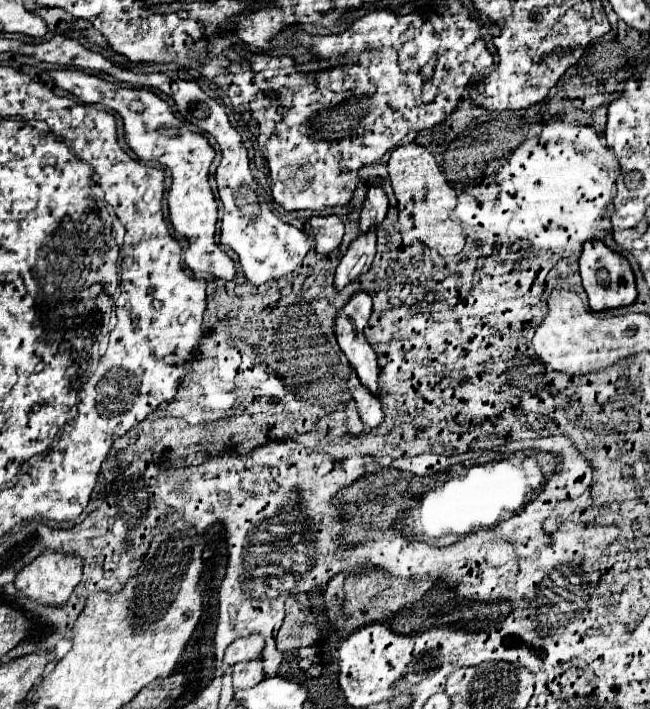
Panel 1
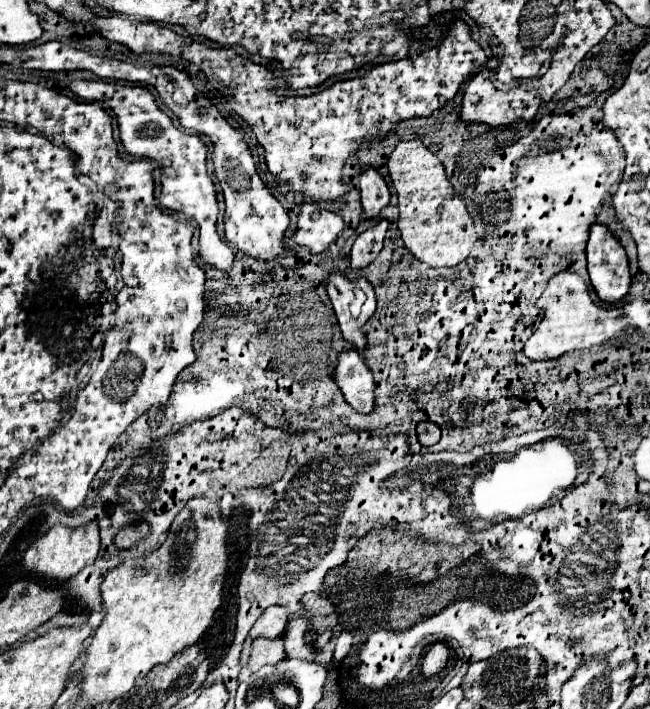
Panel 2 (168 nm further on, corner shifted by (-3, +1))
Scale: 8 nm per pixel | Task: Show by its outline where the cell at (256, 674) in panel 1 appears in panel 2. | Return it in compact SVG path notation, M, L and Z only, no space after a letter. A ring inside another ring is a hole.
M256 638L252 642L252 652L250 652L250 662L248 668L252 672L258 672L266 664L278 664L280 660L286 658L284 652L284 638Z

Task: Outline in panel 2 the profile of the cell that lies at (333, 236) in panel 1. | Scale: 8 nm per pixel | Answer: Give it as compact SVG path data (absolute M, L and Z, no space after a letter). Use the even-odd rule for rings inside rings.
M304 202L300 204L298 228L292 240L312 254L320 254L338 238L342 228L344 222L338 214L320 208L316 202Z

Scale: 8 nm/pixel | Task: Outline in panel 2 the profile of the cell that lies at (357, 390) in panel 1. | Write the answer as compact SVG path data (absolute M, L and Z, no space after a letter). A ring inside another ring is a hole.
M344 350L338 354L334 368L334 382L342 390L346 402L362 412L370 414L374 406L374 380L364 358L356 350Z

